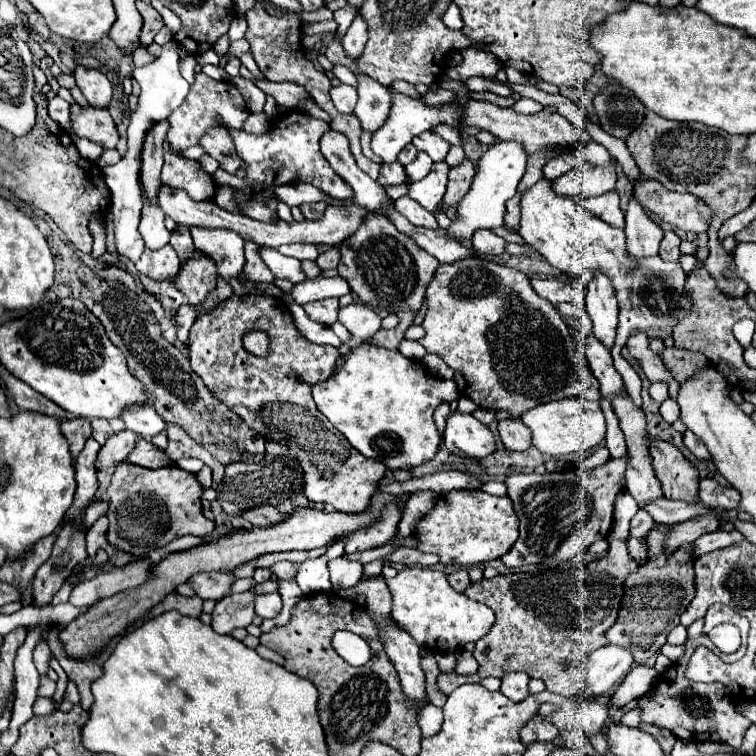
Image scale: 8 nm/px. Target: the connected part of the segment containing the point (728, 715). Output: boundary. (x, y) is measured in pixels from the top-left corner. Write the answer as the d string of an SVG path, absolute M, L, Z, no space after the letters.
M705 633L701 639L695 639L695 641L687 641L687 651L685 655L675 661L663 675L659 675L653 691L655 691L655 699L649 701L649 703L641 703L641 709L643 709L643 715L641 715L641 721L645 723L651 723L651 725L657 725L657 727L665 727L669 729L675 737L679 739L689 739L689 741L721 741L721 743L727 743L727 745L741 745L743 743L743 735L745 731L749 729L751 721L743 715L739 715L733 707L733 693L729 695L729 689L721 683L695 683L695 681L689 681L685 677L685 665L689 663L689 657L691 657L691 651L697 649L697 647L707 647L711 649L717 657L721 657L723 663L733 663L733 661L739 661L745 653L745 643L747 643L747 633L741 637L743 645L739 651L727 655L723 651L719 651L713 641L709 639L709 635Z

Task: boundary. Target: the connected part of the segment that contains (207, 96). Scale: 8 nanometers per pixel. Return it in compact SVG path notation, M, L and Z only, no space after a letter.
M197 73L195 75L195 83L191 86L185 101L169 117L169 121L171 121L171 127L167 131L169 147L175 153L181 153L187 147L197 145L199 139L201 139L199 135L203 131L207 131L211 127L217 127L217 117L221 117L221 123L225 127L229 127L229 129L243 129L243 123L249 117L247 103L245 103L243 95L239 93L239 89L233 83L229 83L229 81L215 81L215 79L207 77L205 73Z

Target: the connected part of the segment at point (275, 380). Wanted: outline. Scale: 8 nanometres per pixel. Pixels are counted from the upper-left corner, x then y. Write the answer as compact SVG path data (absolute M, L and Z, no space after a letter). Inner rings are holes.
M247 293L245 297L229 297L221 301L211 311L199 313L197 321L191 327L189 339L189 359L191 369L205 381L209 391L223 401L233 413L237 413L255 435L261 435L267 441L277 441L279 445L285 445L299 461L303 473L305 473L305 491L303 495L309 501L333 505L337 511L343 513L361 513L369 507L371 497L379 491L379 483L385 477L387 467L381 461L373 461L367 457L361 457L337 429L333 429L333 423L317 411L317 405L311 397L311 389L315 383L325 381L335 371L335 363L339 361L341 353L333 345L315 345L303 339L293 323L289 307L277 299L277 297L265 297L265 295L253 295ZM251 329L261 329L271 335L271 351L269 357L253 357L243 349L243 335Z

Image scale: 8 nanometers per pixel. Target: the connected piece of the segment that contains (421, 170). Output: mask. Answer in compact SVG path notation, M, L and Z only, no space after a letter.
M419 153L417 155L417 161L413 161L409 167L405 167L405 171L407 171L407 175L413 181L419 181L419 179L423 179L431 171L431 165L433 165L431 157L427 153Z

